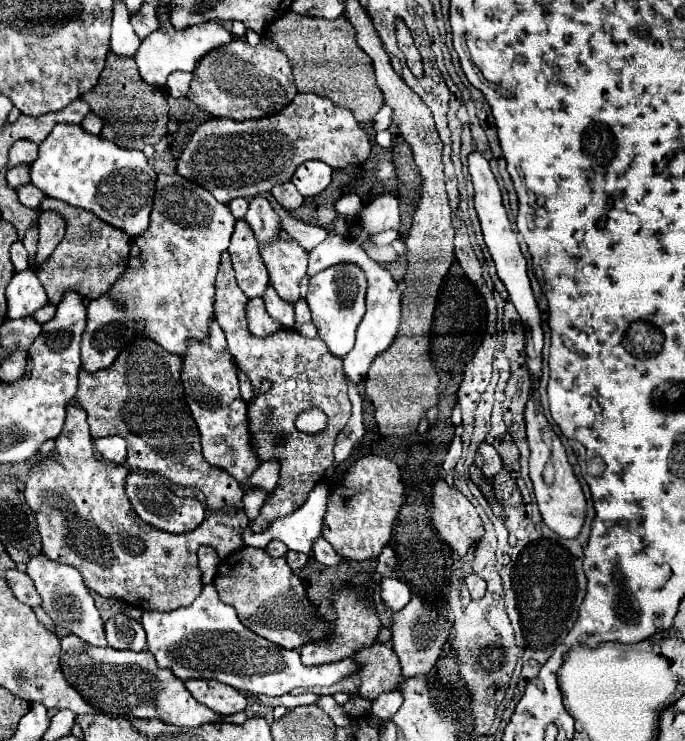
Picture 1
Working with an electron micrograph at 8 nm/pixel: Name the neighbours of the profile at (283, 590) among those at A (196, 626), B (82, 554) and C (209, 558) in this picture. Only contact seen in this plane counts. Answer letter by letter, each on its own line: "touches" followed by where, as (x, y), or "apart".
A: touches (246, 626)
B: touches (232, 552)
C: touches (216, 570)

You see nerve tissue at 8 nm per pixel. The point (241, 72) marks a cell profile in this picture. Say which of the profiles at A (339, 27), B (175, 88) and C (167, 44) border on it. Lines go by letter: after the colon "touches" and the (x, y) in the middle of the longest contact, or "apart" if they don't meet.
A: touches (286, 57)
B: touches (190, 84)
C: touches (210, 52)

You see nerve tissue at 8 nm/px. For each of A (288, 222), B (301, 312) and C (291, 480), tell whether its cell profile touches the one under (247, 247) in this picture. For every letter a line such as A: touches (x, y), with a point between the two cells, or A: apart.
A: apart
B: apart
C: touches (235, 277)

